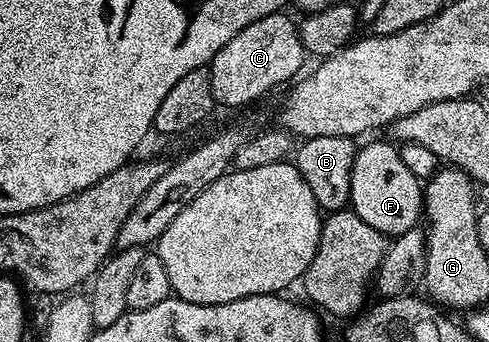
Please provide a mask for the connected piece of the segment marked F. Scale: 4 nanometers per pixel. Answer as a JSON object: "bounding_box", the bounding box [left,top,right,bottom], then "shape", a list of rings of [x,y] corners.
{"bounding_box":[349,142,424,236],"shape":[[[370,142],[355,153],[349,209],[376,232],[397,236],[419,225],[424,214],[424,186],[400,160],[398,146],[387,142]]]}

